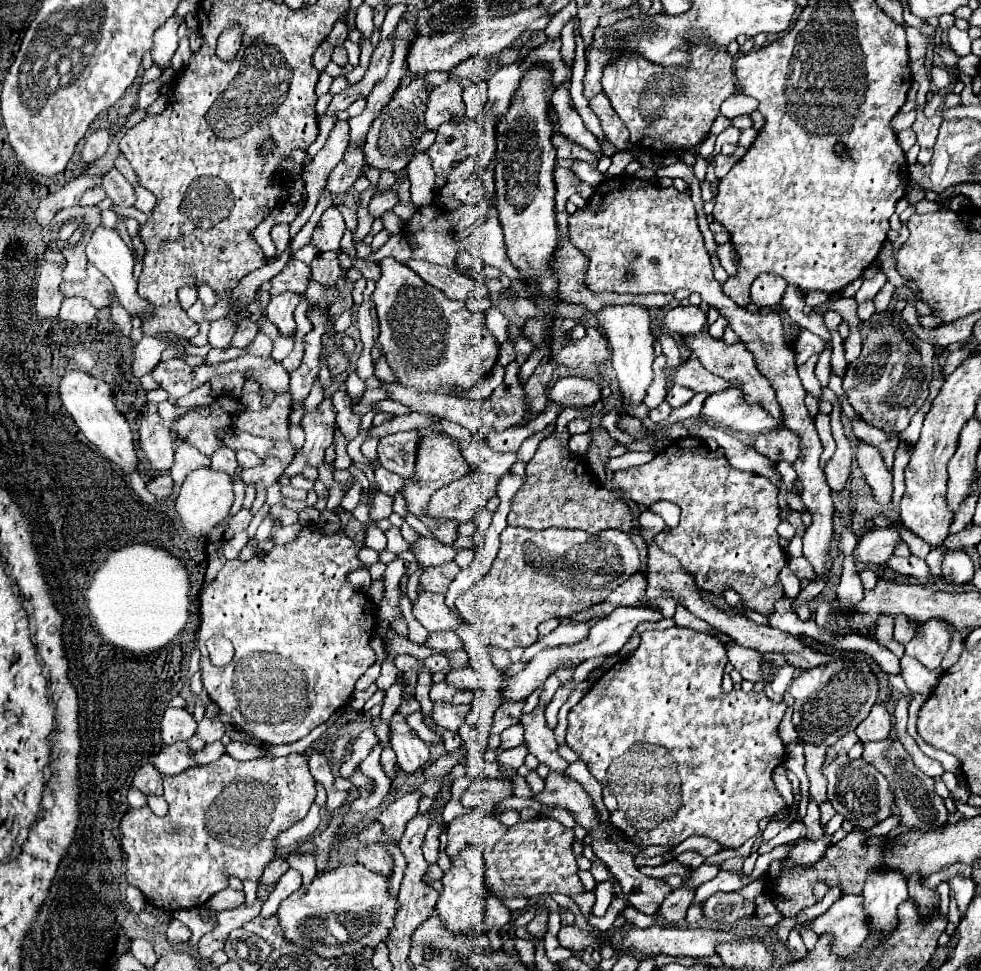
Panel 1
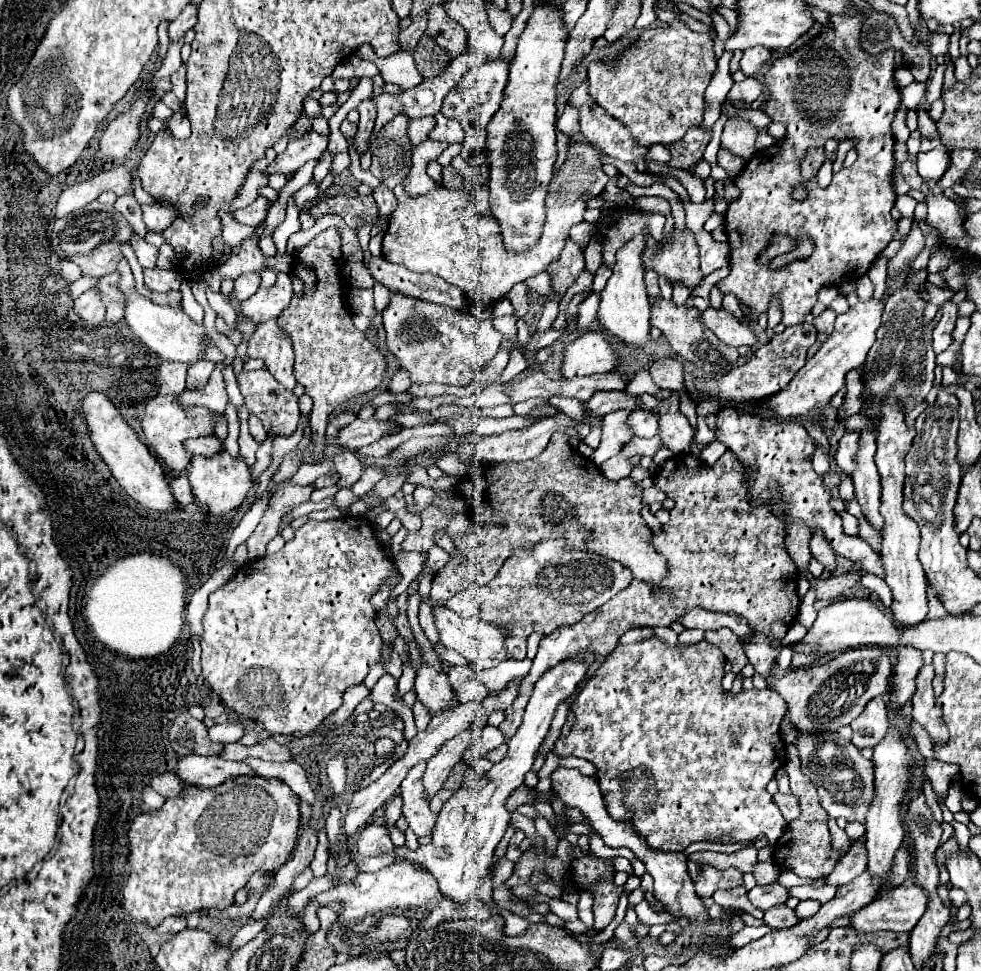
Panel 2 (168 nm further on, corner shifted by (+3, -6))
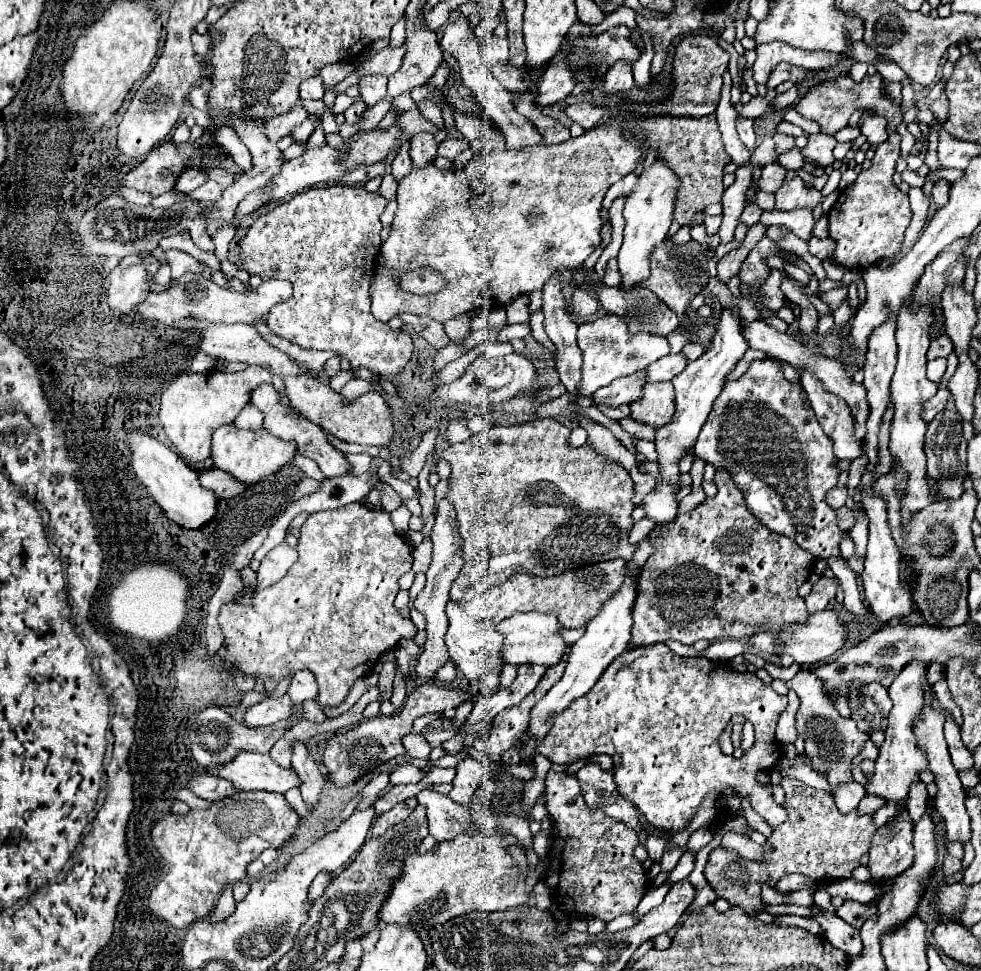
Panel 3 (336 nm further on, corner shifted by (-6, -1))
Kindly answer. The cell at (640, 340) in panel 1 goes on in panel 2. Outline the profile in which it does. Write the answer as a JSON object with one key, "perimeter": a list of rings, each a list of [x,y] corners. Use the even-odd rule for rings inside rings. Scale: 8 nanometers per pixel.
{"perimeter":[[[637,234],[637,238],[631,238],[631,242],[623,244],[615,254],[615,266],[613,276],[607,280],[603,292],[601,292],[601,304],[599,304],[599,326],[605,328],[609,334],[619,336],[629,346],[645,344],[649,338],[649,300],[643,284],[643,250],[647,246],[647,236]]]}

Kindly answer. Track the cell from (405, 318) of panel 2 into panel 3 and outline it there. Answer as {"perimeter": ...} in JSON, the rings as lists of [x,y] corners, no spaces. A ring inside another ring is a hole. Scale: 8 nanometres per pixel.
{"perimeter":[[[504,325],[498,333],[498,343],[508,343],[512,339],[522,339],[530,333],[530,325]]]}

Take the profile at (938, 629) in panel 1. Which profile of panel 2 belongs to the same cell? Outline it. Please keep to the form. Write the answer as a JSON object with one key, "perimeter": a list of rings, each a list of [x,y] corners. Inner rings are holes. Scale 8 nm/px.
{"perimeter":[[[923,666],[917,676],[917,692],[913,696],[913,720],[927,730],[933,742],[947,742],[947,726],[933,696],[933,666]]]}

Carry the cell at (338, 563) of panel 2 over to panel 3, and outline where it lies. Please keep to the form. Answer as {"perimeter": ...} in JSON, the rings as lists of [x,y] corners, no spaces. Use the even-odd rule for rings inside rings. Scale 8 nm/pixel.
{"perimeter":[[[352,503],[352,505],[344,505],[344,507],[338,507],[338,509],[332,509],[332,511],[322,511],[322,513],[314,513],[306,519],[306,523],[300,527],[300,541],[298,541],[298,561],[288,569],[288,573],[274,585],[266,587],[266,589],[256,589],[250,605],[242,605],[238,601],[230,601],[226,605],[222,605],[220,613],[218,613],[218,623],[222,627],[222,633],[224,633],[224,647],[222,647],[222,661],[226,661],[228,667],[232,669],[238,669],[240,673],[244,673],[246,677],[252,677],[252,679],[260,679],[262,683],[268,683],[270,679],[274,681],[282,681],[286,677],[292,677],[296,675],[298,671],[306,669],[310,671],[314,677],[316,677],[316,683],[318,683],[318,695],[316,695],[316,705],[320,709],[326,709],[326,707],[338,707],[350,687],[354,685],[356,679],[368,675],[374,671],[376,663],[380,661],[380,657],[394,649],[394,645],[400,641],[400,639],[412,639],[416,635],[416,629],[414,629],[414,623],[410,619],[402,619],[398,615],[398,611],[394,609],[394,599],[396,599],[396,593],[400,591],[400,585],[398,585],[398,579],[408,573],[412,567],[412,547],[408,545],[408,541],[404,541],[402,535],[398,535],[392,527],[392,521],[390,521],[390,515],[384,511],[384,509],[368,509],[360,503]]]}

